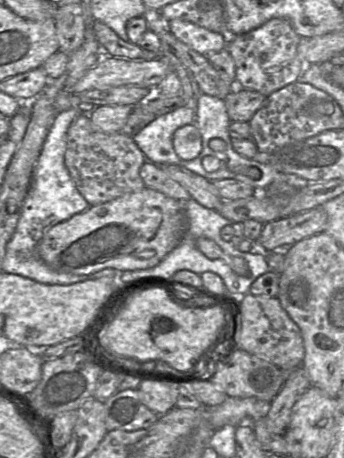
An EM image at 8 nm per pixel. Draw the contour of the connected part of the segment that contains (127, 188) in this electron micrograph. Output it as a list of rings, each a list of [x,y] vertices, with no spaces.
[[[80,113],[67,131],[64,162],[78,191],[92,206],[145,188],[140,169],[146,161],[132,137],[122,132],[107,134],[97,130],[89,115]]]

